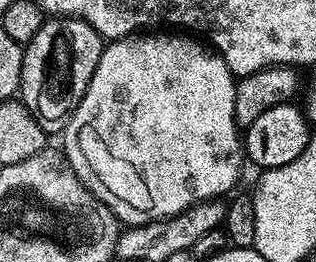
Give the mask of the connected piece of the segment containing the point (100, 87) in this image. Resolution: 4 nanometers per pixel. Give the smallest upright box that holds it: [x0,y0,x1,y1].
[61,33,245,227]

